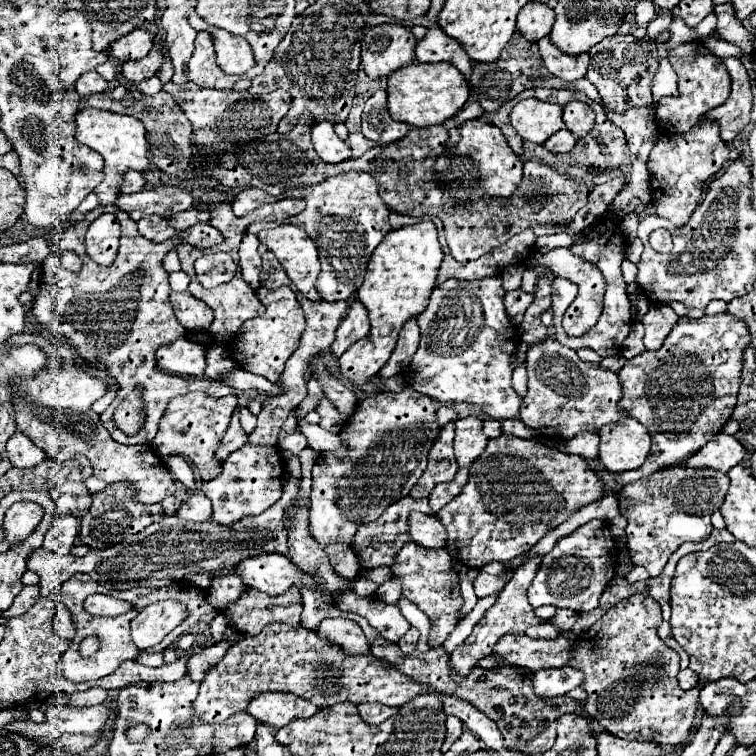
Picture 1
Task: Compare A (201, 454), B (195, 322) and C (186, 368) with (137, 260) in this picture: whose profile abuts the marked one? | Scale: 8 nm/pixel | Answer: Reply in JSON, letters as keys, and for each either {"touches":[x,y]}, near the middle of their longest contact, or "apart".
{"A":{"touches":[186,394]},"B":{"touches":[175,314]},"C":{"touches":[159,347]}}

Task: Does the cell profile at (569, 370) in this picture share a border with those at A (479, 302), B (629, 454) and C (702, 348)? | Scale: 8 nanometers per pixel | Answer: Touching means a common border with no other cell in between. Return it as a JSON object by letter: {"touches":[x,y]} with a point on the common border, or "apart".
{"A":{"touches":[519,407]},"B":{"touches":[611,422]},"C":{"touches":[620,397]}}

